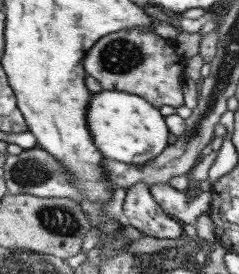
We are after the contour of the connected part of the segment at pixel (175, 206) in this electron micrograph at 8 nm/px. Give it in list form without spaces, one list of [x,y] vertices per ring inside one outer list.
[[[159,182],[148,188],[156,204],[167,215],[183,225],[191,225],[194,229],[197,217],[209,210],[211,198],[209,191],[201,191],[191,202],[186,202],[184,193],[170,187],[168,183]]]

